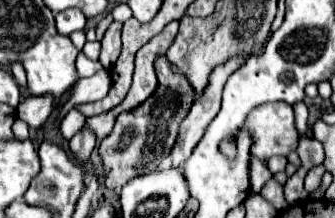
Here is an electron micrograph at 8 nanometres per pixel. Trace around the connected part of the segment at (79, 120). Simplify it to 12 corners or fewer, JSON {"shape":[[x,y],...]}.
{"shape":[[77,108],[61,120],[61,134],[67,140],[85,126]]}

